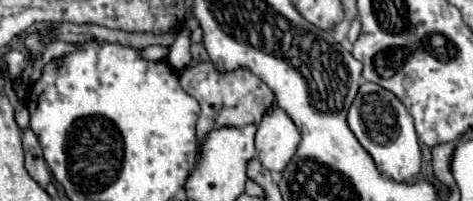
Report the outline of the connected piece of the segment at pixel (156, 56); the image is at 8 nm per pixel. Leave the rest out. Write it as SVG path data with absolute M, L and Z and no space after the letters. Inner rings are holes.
M149 46L141 54L145 54L145 58L149 58L149 60L163 60L169 54L169 48L167 46Z

